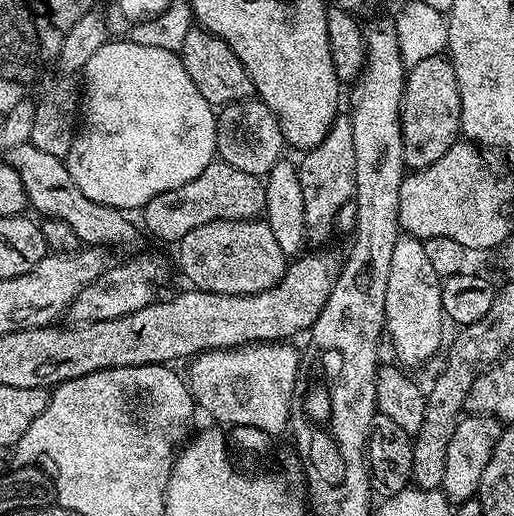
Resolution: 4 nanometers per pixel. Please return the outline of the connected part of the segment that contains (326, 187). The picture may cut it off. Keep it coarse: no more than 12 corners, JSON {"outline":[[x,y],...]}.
{"outline":[[338,116],[299,161],[308,236],[354,200],[355,138]]}

